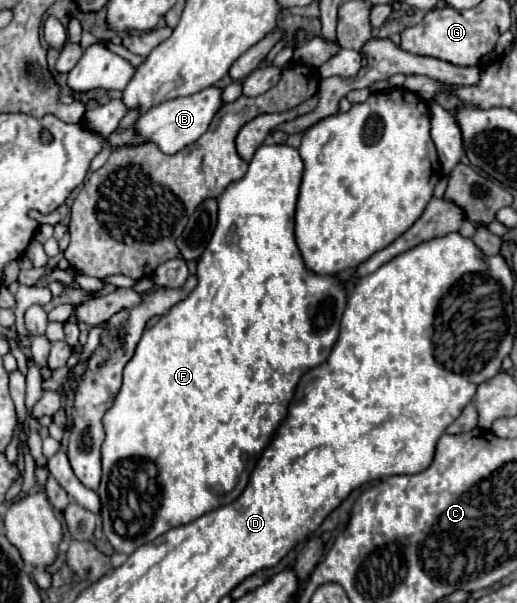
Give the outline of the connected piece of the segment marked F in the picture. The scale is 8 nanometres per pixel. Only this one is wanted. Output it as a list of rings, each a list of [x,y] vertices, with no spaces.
[[[261,145],[251,163],[249,171],[243,179],[233,181],[219,197],[219,221],[213,231],[213,237],[209,245],[205,247],[205,253],[201,255],[197,263],[197,287],[177,305],[173,305],[153,327],[149,327],[133,355],[133,359],[125,365],[123,371],[123,387],[119,395],[113,401],[113,407],[105,413],[103,425],[105,425],[105,441],[101,447],[103,455],[103,477],[99,485],[99,497],[101,497],[101,519],[103,519],[103,531],[109,543],[117,553],[133,553],[137,545],[143,545],[145,541],[157,539],[161,533],[185,525],[189,521],[195,521],[197,517],[227,505],[235,501],[243,489],[247,487],[249,475],[255,469],[261,453],[267,449],[267,445],[273,441],[275,431],[279,429],[281,421],[287,417],[289,401],[295,395],[297,383],[309,369],[321,365],[327,361],[337,335],[339,335],[339,323],[341,315],[347,305],[347,291],[345,285],[333,277],[333,275],[319,275],[305,267],[305,261],[299,253],[299,247],[295,243],[295,203],[299,195],[303,175],[303,161],[299,157],[299,151],[289,145]]]

